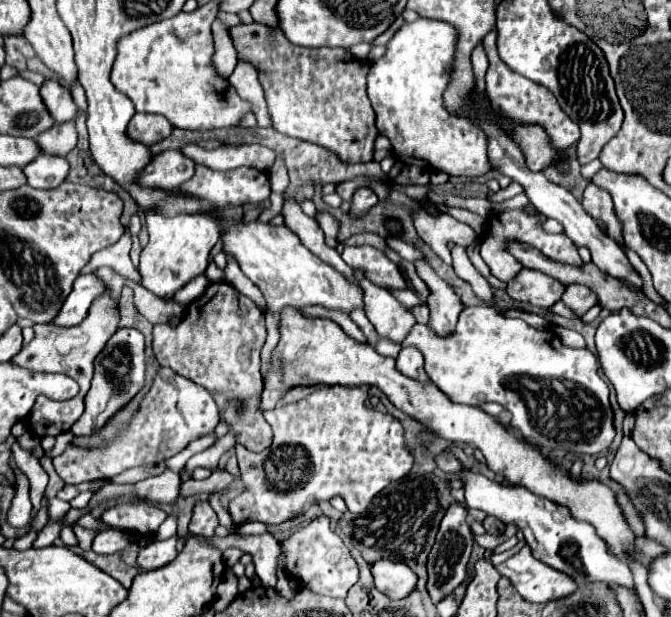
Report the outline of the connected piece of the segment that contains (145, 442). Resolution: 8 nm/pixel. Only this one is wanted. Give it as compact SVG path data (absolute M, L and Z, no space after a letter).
M159 368L153 378L153 386L141 400L137 412L131 416L127 430L119 430L117 436L105 442L101 448L87 450L83 446L67 444L65 452L53 458L57 474L67 484L81 484L89 480L111 480L127 468L157 464L181 452L189 442L211 434L219 424L219 412L211 392L199 384L175 374L171 368Z

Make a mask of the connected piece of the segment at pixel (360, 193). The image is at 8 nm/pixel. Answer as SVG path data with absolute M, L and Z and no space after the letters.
M363 186L363 188L357 188L353 198L351 198L351 210L349 210L349 216L353 218L361 218L367 214L369 208L373 208L377 204L377 196L375 192L369 188L369 186Z

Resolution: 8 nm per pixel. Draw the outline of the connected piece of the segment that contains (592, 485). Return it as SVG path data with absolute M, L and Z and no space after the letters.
M281 308L279 310L279 344L271 354L271 370L265 374L265 390L261 396L261 410L275 408L275 402L283 398L289 390L297 386L361 386L371 384L377 386L393 406L403 410L405 414L413 416L427 428L435 430L441 438L449 442L467 442L477 446L487 466L495 472L507 478L509 482L523 484L531 492L545 496L549 500L555 500L557 504L563 504L571 510L571 516L577 520L589 522L597 534L611 546L611 550L625 560L625 554L633 554L641 564L649 566L649 558L641 558L633 550L633 532L623 520L623 514L615 502L615 494L597 480L573 480L569 474L555 466L541 450L529 446L525 440L515 438L505 426L497 422L497 418L481 412L475 406L465 404L451 404L435 384L427 382L415 382L407 376L403 376L395 368L393 358L383 358L377 354L369 344L357 342L351 336L343 332L343 328L327 318L307 318L299 308Z

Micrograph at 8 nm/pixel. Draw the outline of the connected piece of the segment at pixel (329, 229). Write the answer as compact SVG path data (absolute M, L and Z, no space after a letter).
M317 214L317 222L321 226L321 230L325 232L325 240L329 246L337 246L337 220L329 214Z

